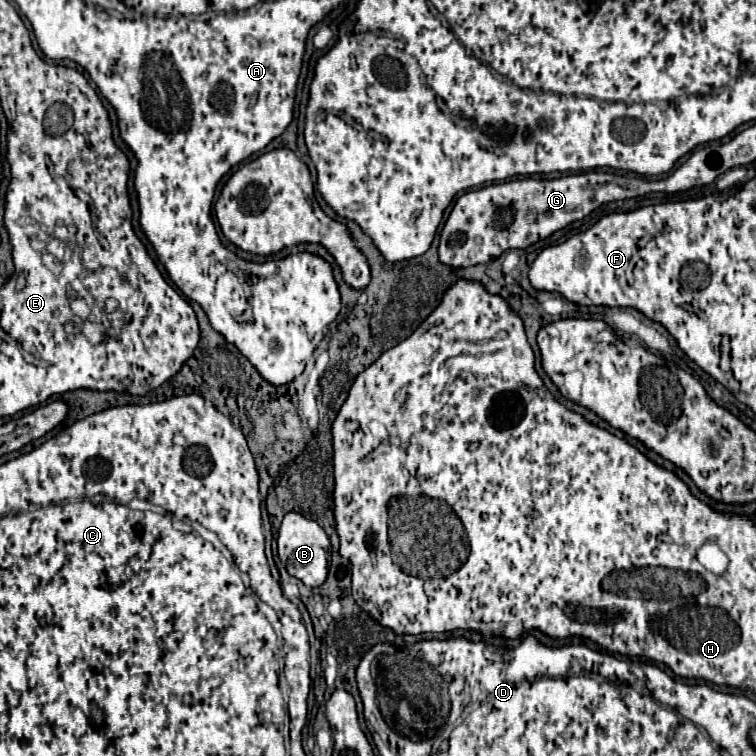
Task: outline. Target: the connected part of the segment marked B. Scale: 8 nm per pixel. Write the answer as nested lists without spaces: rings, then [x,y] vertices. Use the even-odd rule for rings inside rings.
[[[288,512],[284,516],[278,532],[278,556],[290,576],[298,578],[310,588],[322,586],[328,574],[328,554],[330,554],[330,540],[314,520],[308,520],[296,512]]]

